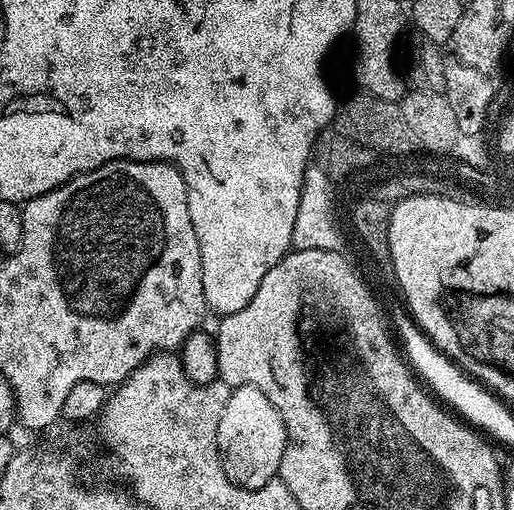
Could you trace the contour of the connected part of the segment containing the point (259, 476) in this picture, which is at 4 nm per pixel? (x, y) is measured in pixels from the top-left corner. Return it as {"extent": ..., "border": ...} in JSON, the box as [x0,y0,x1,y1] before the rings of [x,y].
{"extent":[216,385,286,490],"border":[[[255,385],[230,389],[227,402],[217,416],[216,444],[221,467],[236,486],[248,490],[261,488],[279,473],[286,450],[286,424],[279,410]]]}

